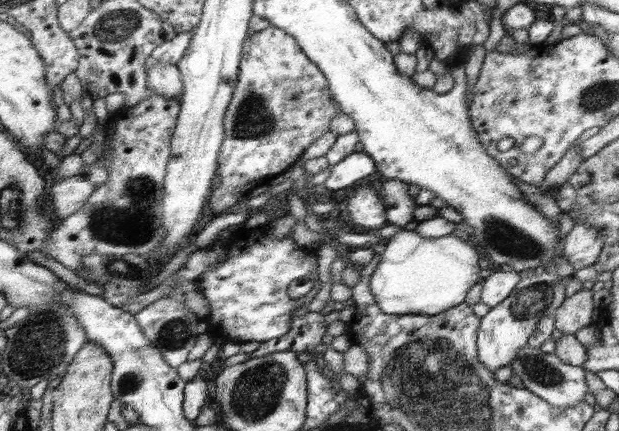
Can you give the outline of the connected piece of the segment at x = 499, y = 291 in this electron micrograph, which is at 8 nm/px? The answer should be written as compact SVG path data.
M495 268L494 274L481 281L483 291L481 292L481 303L489 309L501 304L503 300L514 295L515 288L520 282L520 276L513 270L502 272L500 268Z

